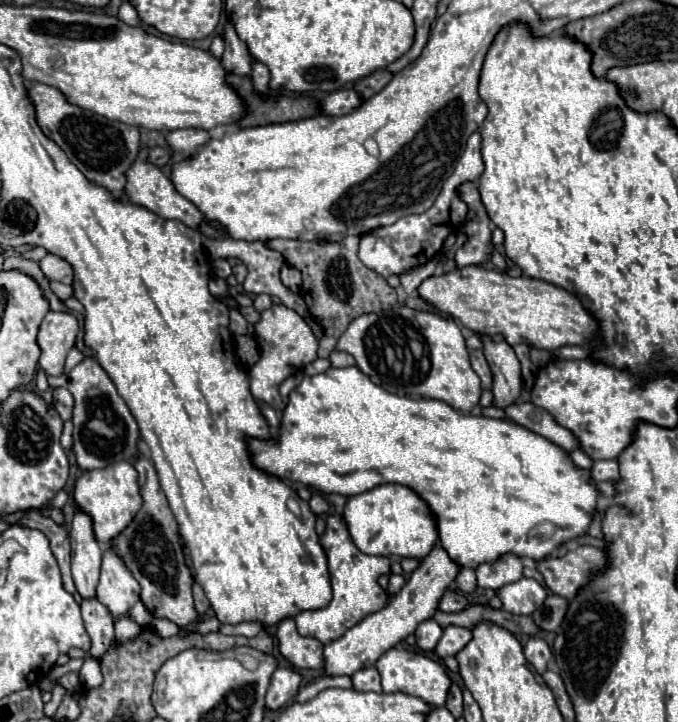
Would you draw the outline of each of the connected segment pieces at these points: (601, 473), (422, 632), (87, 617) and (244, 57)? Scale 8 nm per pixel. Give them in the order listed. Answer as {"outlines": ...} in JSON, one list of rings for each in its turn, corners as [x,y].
{"outlines":[[[[596,460],[592,462],[590,474],[594,480],[618,480],[618,462],[616,460]]],[[[424,620],[414,634],[416,634],[416,644],[422,652],[434,652],[436,644],[442,638],[442,628],[436,624],[436,620]]],[[[84,600],[80,604],[82,608],[82,620],[86,626],[86,632],[90,636],[90,650],[88,656],[100,660],[104,652],[114,644],[114,622],[112,616],[98,604],[98,600]]],[[[226,24],[226,34],[224,34],[226,50],[222,56],[222,66],[230,74],[238,76],[250,76],[252,72],[252,58],[246,48],[246,44],[236,36],[232,24]]]]}

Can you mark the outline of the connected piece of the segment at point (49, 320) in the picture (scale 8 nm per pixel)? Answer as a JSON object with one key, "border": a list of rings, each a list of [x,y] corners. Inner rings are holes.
{"border":[[[48,312],[38,332],[38,346],[42,350],[40,368],[46,376],[60,376],[64,372],[64,358],[78,336],[78,320],[70,312]]]}

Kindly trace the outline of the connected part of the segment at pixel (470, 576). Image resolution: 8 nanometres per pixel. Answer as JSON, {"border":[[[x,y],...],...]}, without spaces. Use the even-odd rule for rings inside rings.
{"border":[[[464,568],[456,578],[456,588],[470,594],[476,590],[476,574],[472,568]]]}

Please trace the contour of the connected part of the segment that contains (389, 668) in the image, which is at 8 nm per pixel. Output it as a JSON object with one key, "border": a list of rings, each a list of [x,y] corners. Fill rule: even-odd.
{"border":[[[390,648],[388,652],[384,652],[378,662],[376,662],[376,670],[380,672],[382,678],[382,690],[386,694],[392,692],[402,692],[402,694],[410,694],[410,696],[418,696],[422,700],[426,700],[432,706],[444,706],[446,702],[446,692],[450,688],[450,678],[444,670],[444,666],[432,658],[428,658],[422,652],[410,652],[404,648]]]}

